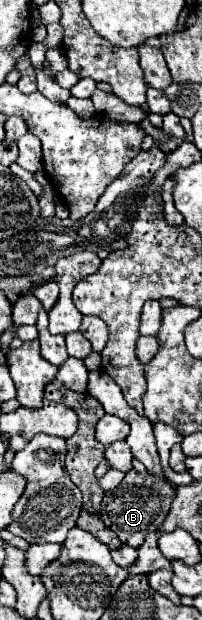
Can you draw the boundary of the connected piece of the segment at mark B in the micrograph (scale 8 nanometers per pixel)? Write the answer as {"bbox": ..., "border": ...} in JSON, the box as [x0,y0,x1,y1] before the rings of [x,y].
{"bbox":[100,469,176,549],"border":[[[130,469],[116,489],[104,493],[100,517],[104,525],[112,529],[122,543],[138,549],[148,533],[160,529],[174,497],[176,497],[176,487],[172,487],[164,477],[152,477],[152,473],[138,473]]]}

